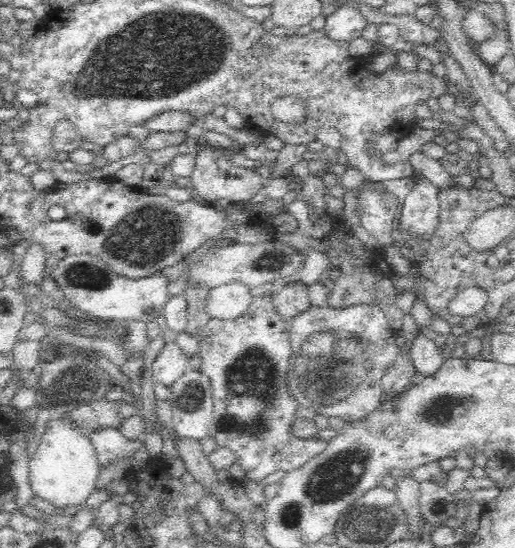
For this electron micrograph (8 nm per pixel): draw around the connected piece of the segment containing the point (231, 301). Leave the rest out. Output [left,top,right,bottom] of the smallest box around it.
[204,283,252,321]

